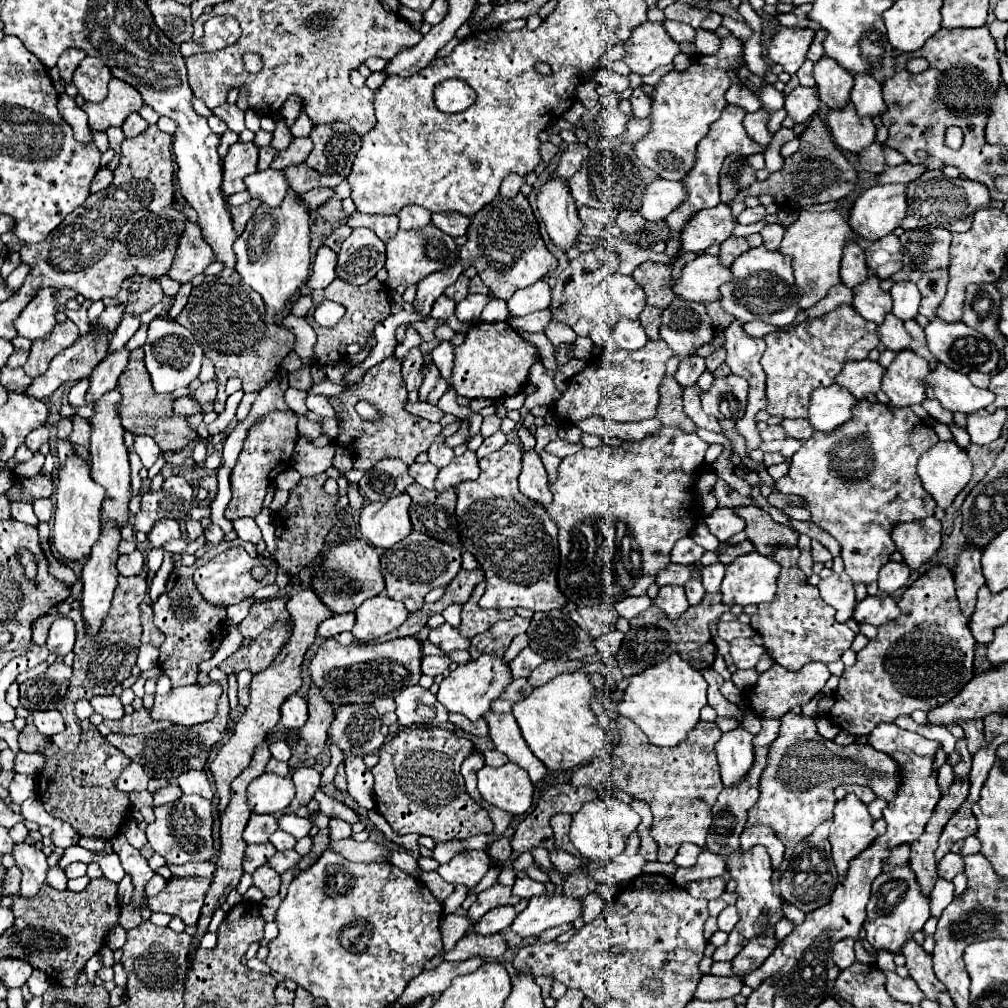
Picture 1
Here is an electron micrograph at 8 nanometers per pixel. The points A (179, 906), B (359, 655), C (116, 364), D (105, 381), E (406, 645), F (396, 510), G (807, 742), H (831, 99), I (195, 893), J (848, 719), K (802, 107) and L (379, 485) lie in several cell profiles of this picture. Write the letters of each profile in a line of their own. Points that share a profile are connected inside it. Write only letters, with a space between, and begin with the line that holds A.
A I
B E
C D
F
G
H
J
K
L

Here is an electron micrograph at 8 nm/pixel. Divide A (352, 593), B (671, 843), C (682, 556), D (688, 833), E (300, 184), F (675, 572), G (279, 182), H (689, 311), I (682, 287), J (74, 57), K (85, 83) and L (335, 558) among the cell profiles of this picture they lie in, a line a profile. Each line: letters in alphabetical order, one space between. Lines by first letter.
A L
B D
C
E
F
G
H
I
J
K

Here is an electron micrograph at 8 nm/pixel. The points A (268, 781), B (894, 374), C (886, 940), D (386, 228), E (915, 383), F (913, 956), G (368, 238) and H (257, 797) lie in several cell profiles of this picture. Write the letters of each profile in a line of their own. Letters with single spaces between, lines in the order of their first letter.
A H
B E
C
D
F
G

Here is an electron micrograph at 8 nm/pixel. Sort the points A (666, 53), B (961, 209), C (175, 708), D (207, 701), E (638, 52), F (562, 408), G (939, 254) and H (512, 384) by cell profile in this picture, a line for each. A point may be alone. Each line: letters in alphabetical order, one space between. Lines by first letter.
A E
B
C D
F
G
H

